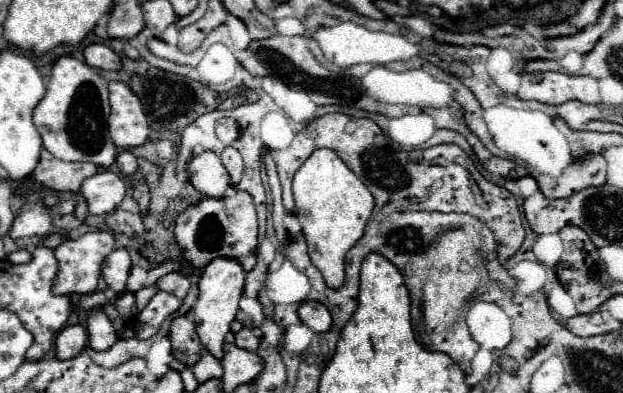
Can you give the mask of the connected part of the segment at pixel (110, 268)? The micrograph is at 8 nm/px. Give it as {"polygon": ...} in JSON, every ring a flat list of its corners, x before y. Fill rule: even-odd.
{"polygon":[[115,248,103,262,103,278,113,292,125,292,125,280,129,270,131,260,125,248]]}

